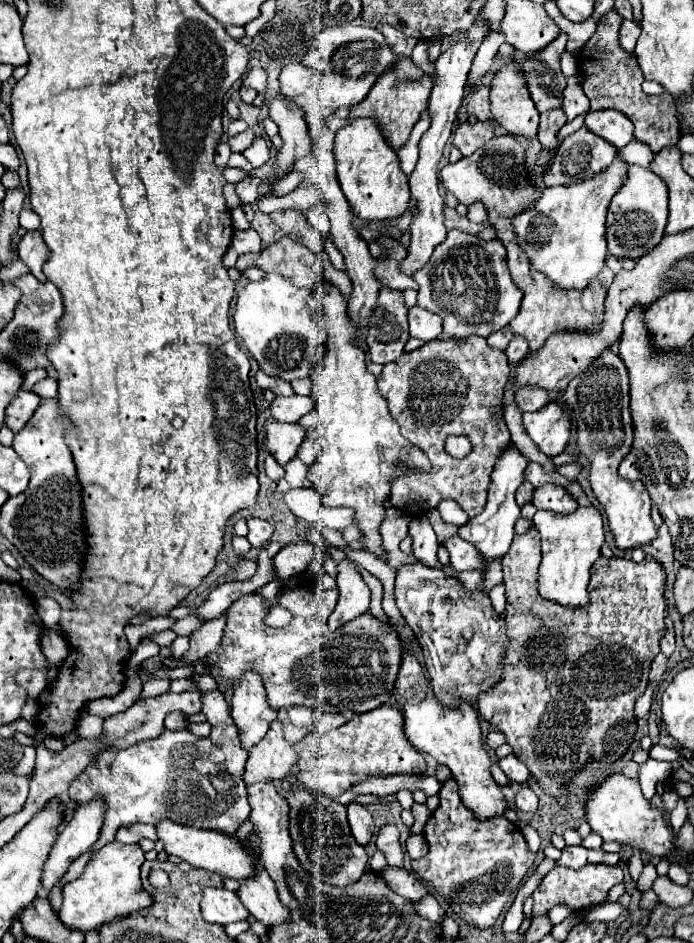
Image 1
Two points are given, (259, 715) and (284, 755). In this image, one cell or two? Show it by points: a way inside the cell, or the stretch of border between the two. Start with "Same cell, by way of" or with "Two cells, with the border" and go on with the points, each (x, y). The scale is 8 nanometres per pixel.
Two cells, with the border (248, 753), (249, 751), (251, 751), (252, 746), (259, 744), (260, 740), (264, 739), (264, 736), (268, 733), (270, 726), (280, 717)

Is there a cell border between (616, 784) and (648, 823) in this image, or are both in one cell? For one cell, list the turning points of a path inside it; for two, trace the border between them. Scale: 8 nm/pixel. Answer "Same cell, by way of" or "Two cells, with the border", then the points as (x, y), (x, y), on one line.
Same cell, by way of (641, 823)

